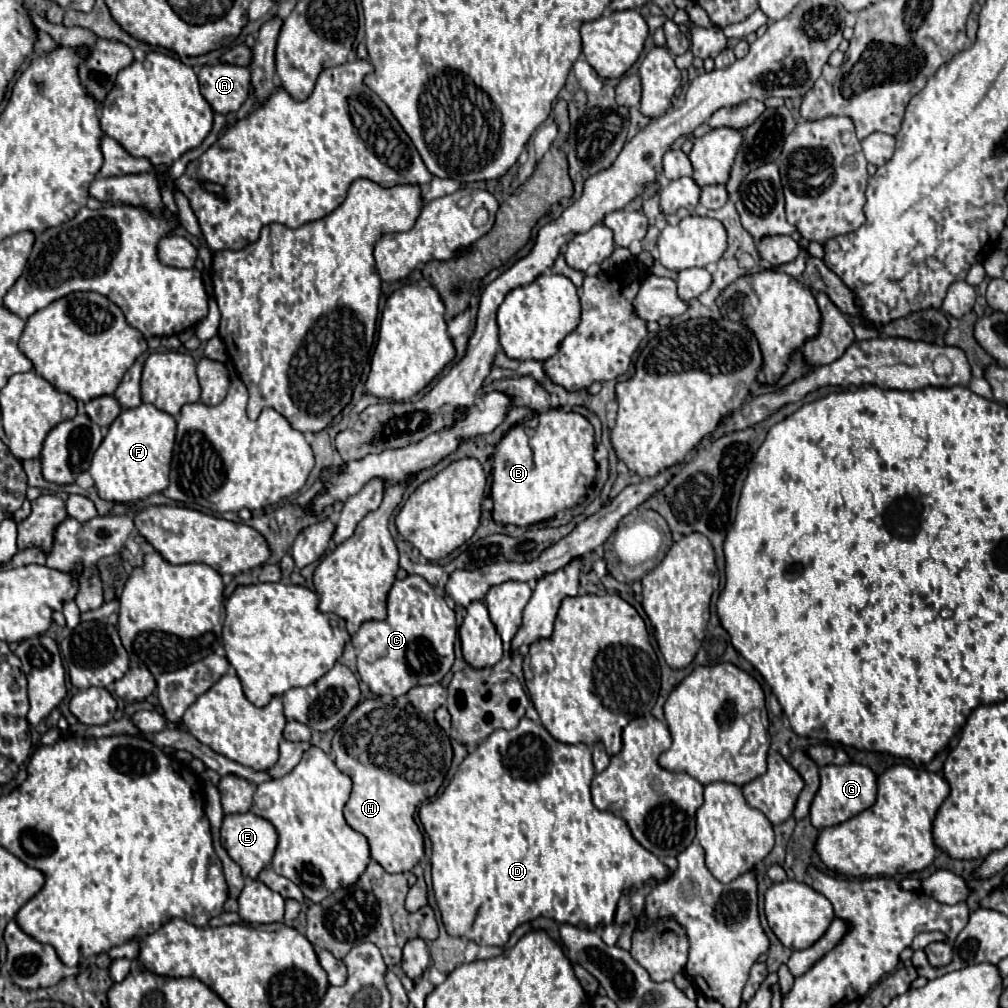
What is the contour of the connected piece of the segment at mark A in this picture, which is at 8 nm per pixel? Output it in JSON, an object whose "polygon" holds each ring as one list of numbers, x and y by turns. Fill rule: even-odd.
{"polygon":[[217,63,205,65,199,71,201,95,217,113,233,113,245,103,251,85,251,73,247,67]]}

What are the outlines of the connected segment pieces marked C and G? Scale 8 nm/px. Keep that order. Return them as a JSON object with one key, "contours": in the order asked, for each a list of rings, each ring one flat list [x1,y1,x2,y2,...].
{"contours":[[[409,575,403,581,395,581,387,597,387,619,385,621,365,621,359,631,351,637,351,643,357,651,357,673,369,685,375,695,405,695,415,685,433,685,439,683,451,669,455,661,453,643,457,639,455,611,447,605,445,597,437,595,431,585,419,577]],[[845,763,845,765,825,765,819,769,821,787,815,793,815,799,811,803,811,825,815,829,839,825,851,817,855,817,859,811,865,811,875,803,875,773,859,763]]]}

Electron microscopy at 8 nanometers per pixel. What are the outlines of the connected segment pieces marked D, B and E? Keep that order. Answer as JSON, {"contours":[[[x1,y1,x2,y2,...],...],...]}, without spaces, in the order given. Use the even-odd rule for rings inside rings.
{"contours":[[[523,717,515,729,511,729,511,731,497,729,485,741,481,741,461,761,461,765,457,767,457,773,453,775,453,779,445,787,445,791,441,795,437,795,435,799,431,799,429,803,421,805,419,819,423,823,425,833,431,839,431,845,433,845,431,877,433,877,435,901,437,901,443,925,445,925,449,935,463,937,463,939,475,941,479,945,503,947,515,927,519,927,521,923,527,923,535,917,551,917,557,923,571,923,575,927,597,929,599,925,607,925,613,921,615,907,617,907,617,901,619,901,623,889,637,889,651,877,661,879,661,881,665,881,669,877,667,867,655,855,651,855,647,849,643,849,639,843,635,843,635,839,631,839,631,831,627,831,627,823,623,823,623,819,619,819,607,811,595,809,595,805,591,801,591,793,589,793,589,785,591,785,593,775,595,775,595,769,593,769,591,751,587,745,583,745,583,743,577,743,577,745,559,743,547,733,547,729,541,723,535,723,527,717]],[[549,409,539,413,531,437,531,419,517,423,501,437,493,453,491,469,491,499,493,519,497,523,513,523,519,527,535,525,555,517,559,511,575,507,585,497,587,487,597,475,593,459,593,427,575,413,563,409]],[[251,811,231,813,231,815,225,815,225,819,223,819,221,843,227,849,229,857,243,869,243,875,249,879,255,879,259,875,259,871,263,867,267,867,273,857,273,851,277,847,277,831,267,819,263,819]]]}

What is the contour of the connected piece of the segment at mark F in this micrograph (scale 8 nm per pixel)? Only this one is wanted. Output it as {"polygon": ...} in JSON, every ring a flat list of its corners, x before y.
{"polygon":[[151,403,125,409,111,423,105,439,93,455,89,473,97,493,105,501,137,501,165,491,169,483,169,463,175,445,175,419]]}

